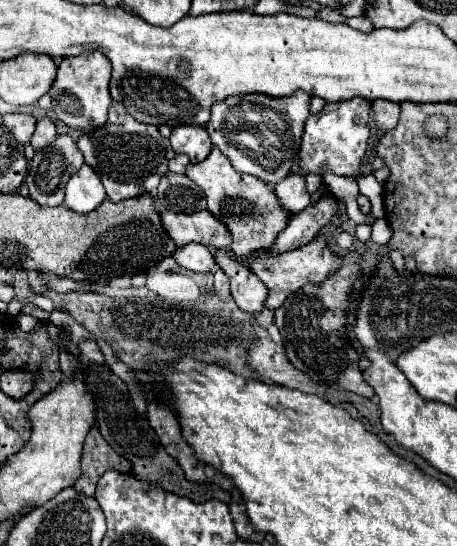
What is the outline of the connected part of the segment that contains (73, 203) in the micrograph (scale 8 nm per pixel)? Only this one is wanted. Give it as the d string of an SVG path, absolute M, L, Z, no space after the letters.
M83 164L67 182L65 206L75 212L91 212L105 200L105 188L91 166Z

